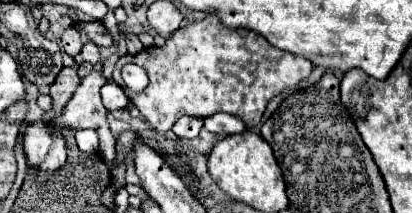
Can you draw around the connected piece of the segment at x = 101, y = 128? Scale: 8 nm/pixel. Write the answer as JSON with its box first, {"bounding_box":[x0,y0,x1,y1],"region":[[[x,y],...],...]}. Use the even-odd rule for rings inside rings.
{"bounding_box":[48,72,114,168],"region":[[[92,72],[82,78],[80,86],[72,94],[70,102],[58,112],[50,122],[48,130],[62,132],[62,130],[82,130],[92,128],[98,132],[99,154],[104,158],[106,166],[112,168],[114,160],[114,136],[110,134],[108,120],[106,120],[106,108],[100,100],[100,88],[104,86],[106,78],[98,72]]]}

